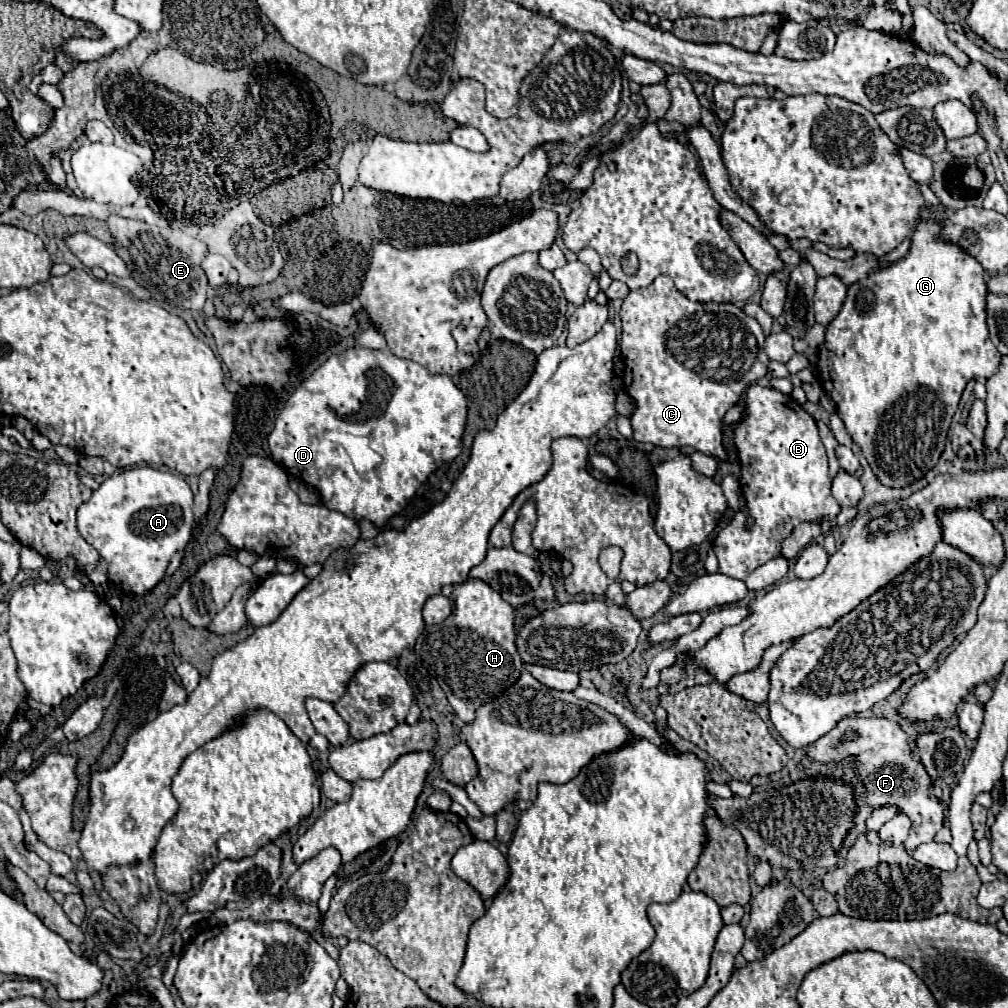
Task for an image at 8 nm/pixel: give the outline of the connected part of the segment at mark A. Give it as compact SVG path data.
M133 467L107 477L77 511L83 539L109 563L109 579L127 593L143 595L165 575L173 553L185 549L193 529L193 493L181 475Z

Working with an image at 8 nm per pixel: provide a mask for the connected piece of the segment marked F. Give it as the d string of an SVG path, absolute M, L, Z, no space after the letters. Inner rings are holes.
M857 715L845 717L835 725L835 729L831 729L827 735L823 735L813 745L805 747L805 755L809 757L809 761L819 761L819 763L829 763L829 761L839 763L843 759L853 759L853 771L857 773L859 781L865 785L867 805L871 809L899 807L901 813L905 813L911 819L909 841L905 841L905 847L909 851L921 843L933 841L935 833L941 829L943 807L937 799L929 797L929 789L933 785L933 779L927 775L923 763L913 759L913 745L897 721L891 721L885 717L875 717L875 715L871 715L871 717L857 717ZM849 727L857 729L859 735L863 735L865 739L837 745L839 737Z

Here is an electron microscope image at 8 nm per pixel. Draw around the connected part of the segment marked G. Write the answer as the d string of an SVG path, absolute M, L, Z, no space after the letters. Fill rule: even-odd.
M937 217L919 221L911 235L911 247L905 257L901 257L899 261L895 261L887 267L881 267L879 271L873 271L871 275L867 275L863 285L849 287L847 301L843 303L843 309L839 311L839 315L829 323L825 343L819 349L819 361L817 361L819 383L833 397L833 401L837 405L837 415L845 423L851 439L861 447L861 451L863 451L865 459L869 461L869 465L873 467L877 479L889 487L905 487L905 485L921 479L937 463L937 459L945 447L951 417L957 411L965 385L971 379L989 379L991 375L995 375L995 371L999 371L1001 355L999 355L999 351L995 351L995 345L991 343L989 327L987 327L985 271L977 259L971 259L971 255L967 255L967 251L959 251L959 247L955 247L955 243L943 243L943 239L939 239L939 223L943 223L943 221Z

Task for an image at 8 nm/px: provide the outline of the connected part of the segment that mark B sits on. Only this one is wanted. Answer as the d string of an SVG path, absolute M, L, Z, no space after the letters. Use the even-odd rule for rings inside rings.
M751 385L747 391L745 417L735 427L735 445L739 449L741 461L741 491L747 499L749 511L735 513L733 521L713 541L713 551L719 561L719 573L735 579L747 579L751 571L781 555L781 541L791 535L795 525L803 521L815 521L821 517L833 521L841 507L831 495L827 453L821 443L815 419L807 411L803 411L803 407L793 397L783 395L771 387Z

